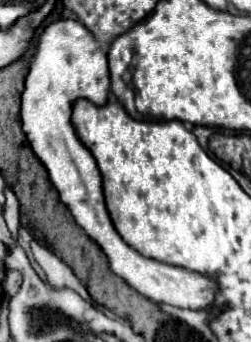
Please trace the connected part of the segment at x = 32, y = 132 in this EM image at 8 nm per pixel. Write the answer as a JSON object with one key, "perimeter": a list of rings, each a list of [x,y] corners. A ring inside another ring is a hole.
{"perimeter":[[[59,19],[47,25],[39,37],[37,51],[29,65],[29,75],[25,79],[21,123],[27,141],[45,165],[51,183],[59,191],[61,201],[73,213],[77,225],[83,227],[83,231],[105,251],[115,275],[123,277],[133,289],[155,303],[167,303],[193,311],[213,307],[219,293],[219,283],[213,277],[143,257],[119,237],[117,229],[111,223],[103,201],[101,173],[97,169],[97,163],[89,149],[85,149],[85,145],[77,139],[71,125],[73,101],[79,97],[87,97],[95,105],[103,105],[109,99],[109,85],[111,81],[107,55],[101,51],[93,33],[83,23],[75,19]]]}

